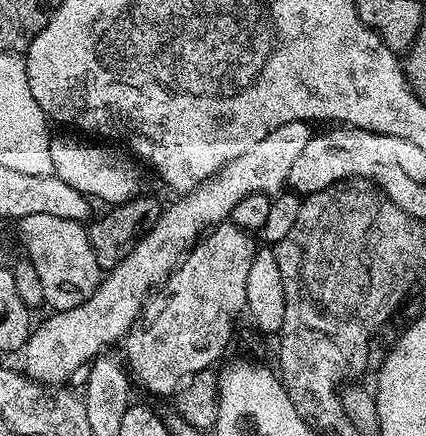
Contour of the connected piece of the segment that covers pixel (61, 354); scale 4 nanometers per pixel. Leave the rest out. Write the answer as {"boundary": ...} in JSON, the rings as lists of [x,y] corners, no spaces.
{"boundary":[[[306,122],[281,124],[265,140],[253,144],[245,156],[237,156],[228,166],[223,166],[212,178],[205,180],[196,190],[176,197],[176,202],[164,209],[163,215],[153,224],[153,228],[100,281],[99,286],[77,308],[57,310],[48,313],[43,323],[32,329],[27,339],[25,355],[28,378],[44,384],[63,384],[75,370],[82,370],[96,357],[106,351],[113,342],[126,339],[127,333],[144,313],[143,301],[154,286],[162,287],[171,273],[186,258],[192,246],[201,235],[212,226],[226,223],[233,208],[250,194],[275,196],[287,186],[287,177],[293,169],[298,154],[305,149],[305,144],[313,137],[312,127]]]}

